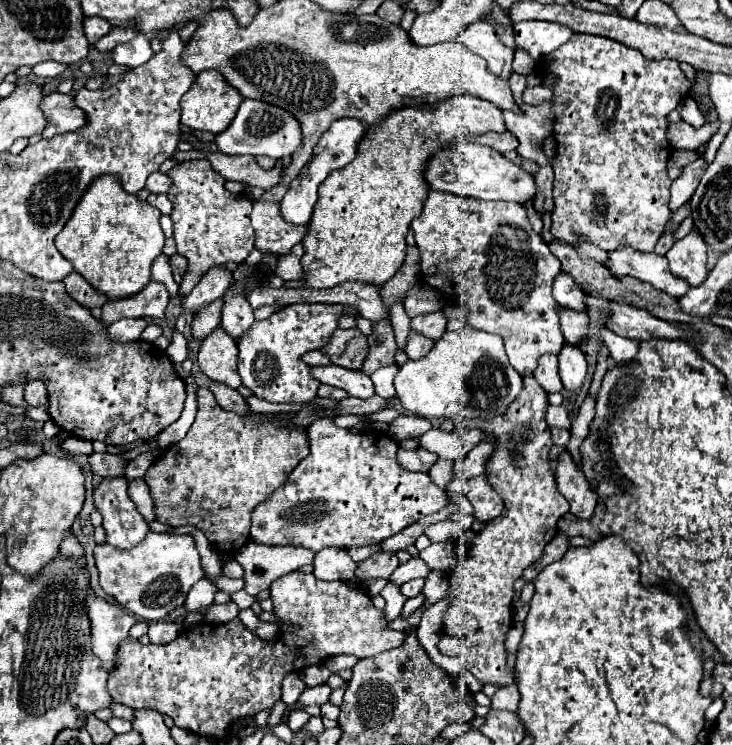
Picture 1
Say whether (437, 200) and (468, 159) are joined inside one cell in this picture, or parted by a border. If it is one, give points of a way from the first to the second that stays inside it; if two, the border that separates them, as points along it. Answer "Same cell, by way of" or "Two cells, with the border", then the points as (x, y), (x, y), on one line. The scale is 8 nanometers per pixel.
Two cells, with the border (431, 190), (450, 192), (456, 195), (473, 197), (476, 199), (515, 201), (517, 204), (523, 204)

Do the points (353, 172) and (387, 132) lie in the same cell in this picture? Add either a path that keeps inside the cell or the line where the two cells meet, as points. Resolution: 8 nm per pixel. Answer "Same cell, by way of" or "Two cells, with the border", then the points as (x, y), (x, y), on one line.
Same cell, by way of (359, 166)

